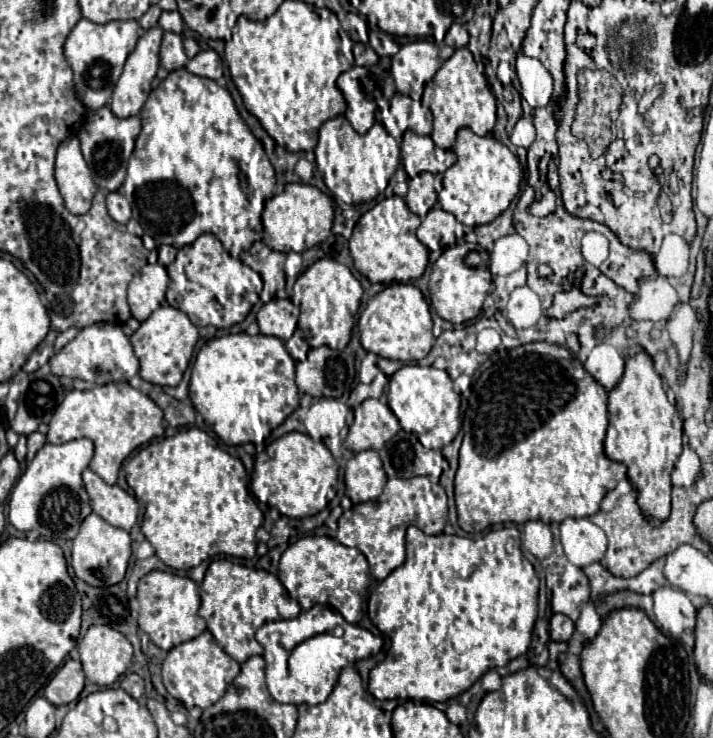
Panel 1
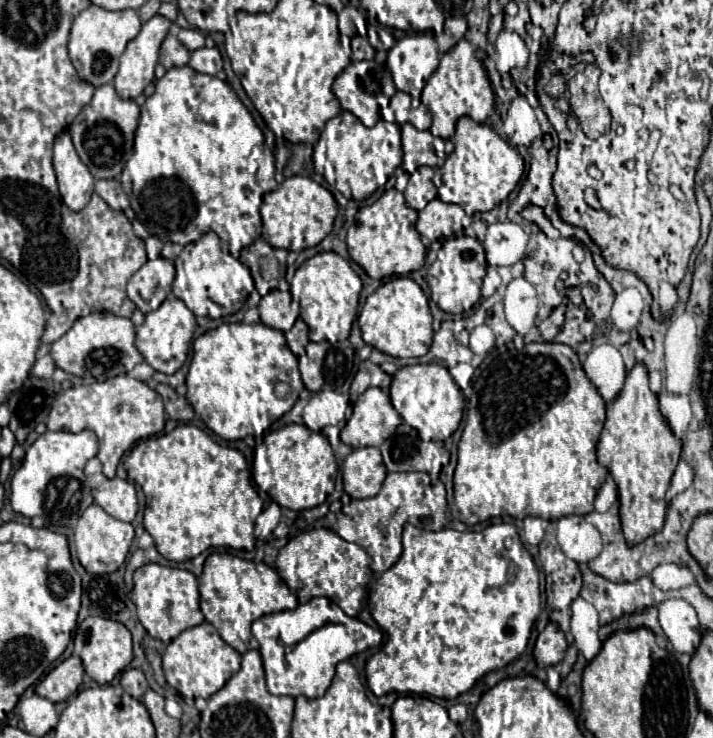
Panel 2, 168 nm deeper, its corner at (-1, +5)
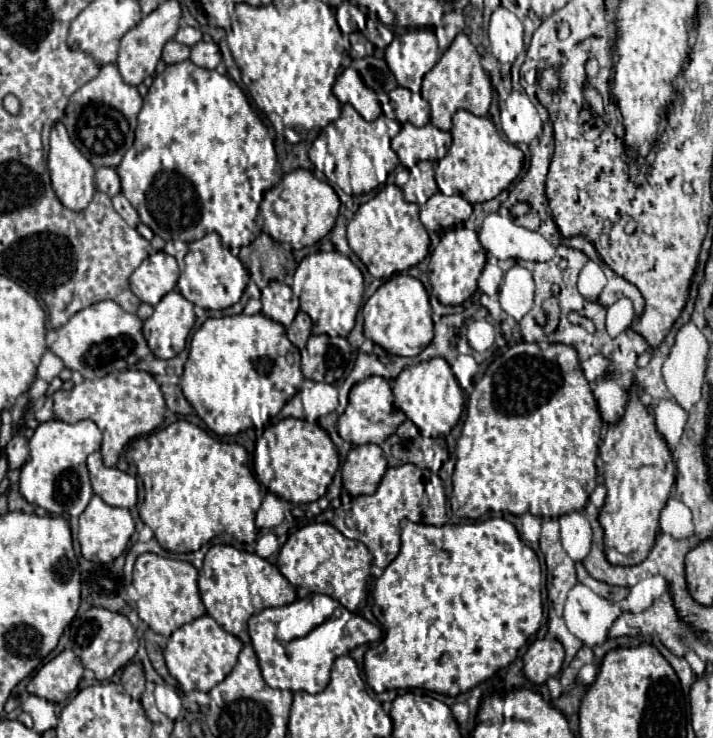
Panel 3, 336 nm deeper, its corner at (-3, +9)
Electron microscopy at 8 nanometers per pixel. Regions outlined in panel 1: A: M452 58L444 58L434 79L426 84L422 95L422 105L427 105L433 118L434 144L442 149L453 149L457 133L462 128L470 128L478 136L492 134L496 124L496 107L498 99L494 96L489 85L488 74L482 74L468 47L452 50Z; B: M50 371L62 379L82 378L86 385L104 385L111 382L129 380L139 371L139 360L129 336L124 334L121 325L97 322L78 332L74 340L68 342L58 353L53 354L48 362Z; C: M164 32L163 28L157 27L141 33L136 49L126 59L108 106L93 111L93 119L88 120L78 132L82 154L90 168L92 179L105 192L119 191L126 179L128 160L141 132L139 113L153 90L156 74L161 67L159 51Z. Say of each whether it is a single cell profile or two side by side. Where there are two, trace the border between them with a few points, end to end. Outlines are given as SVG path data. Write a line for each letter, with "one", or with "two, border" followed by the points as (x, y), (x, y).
A: one
B: one
C: two, border (108, 106), (117, 117), (123, 118), (130, 115), (138, 115)

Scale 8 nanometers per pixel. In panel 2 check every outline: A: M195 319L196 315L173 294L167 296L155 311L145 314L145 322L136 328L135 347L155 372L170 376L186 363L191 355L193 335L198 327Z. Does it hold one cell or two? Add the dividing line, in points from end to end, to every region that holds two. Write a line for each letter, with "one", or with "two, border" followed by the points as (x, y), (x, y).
A: one

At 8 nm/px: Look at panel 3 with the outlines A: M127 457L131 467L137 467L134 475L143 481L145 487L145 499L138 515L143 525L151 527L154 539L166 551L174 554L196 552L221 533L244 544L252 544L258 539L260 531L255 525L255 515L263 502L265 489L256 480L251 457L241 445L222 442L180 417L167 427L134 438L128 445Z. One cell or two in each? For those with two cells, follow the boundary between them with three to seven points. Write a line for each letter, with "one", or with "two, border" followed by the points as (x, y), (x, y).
A: one

